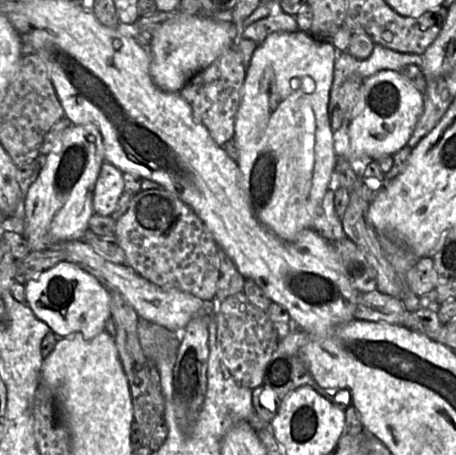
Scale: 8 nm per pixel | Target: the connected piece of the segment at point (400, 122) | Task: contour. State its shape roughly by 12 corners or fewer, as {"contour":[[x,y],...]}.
{"contour":[[400,72],[364,80],[349,156],[394,155],[422,114]]}

